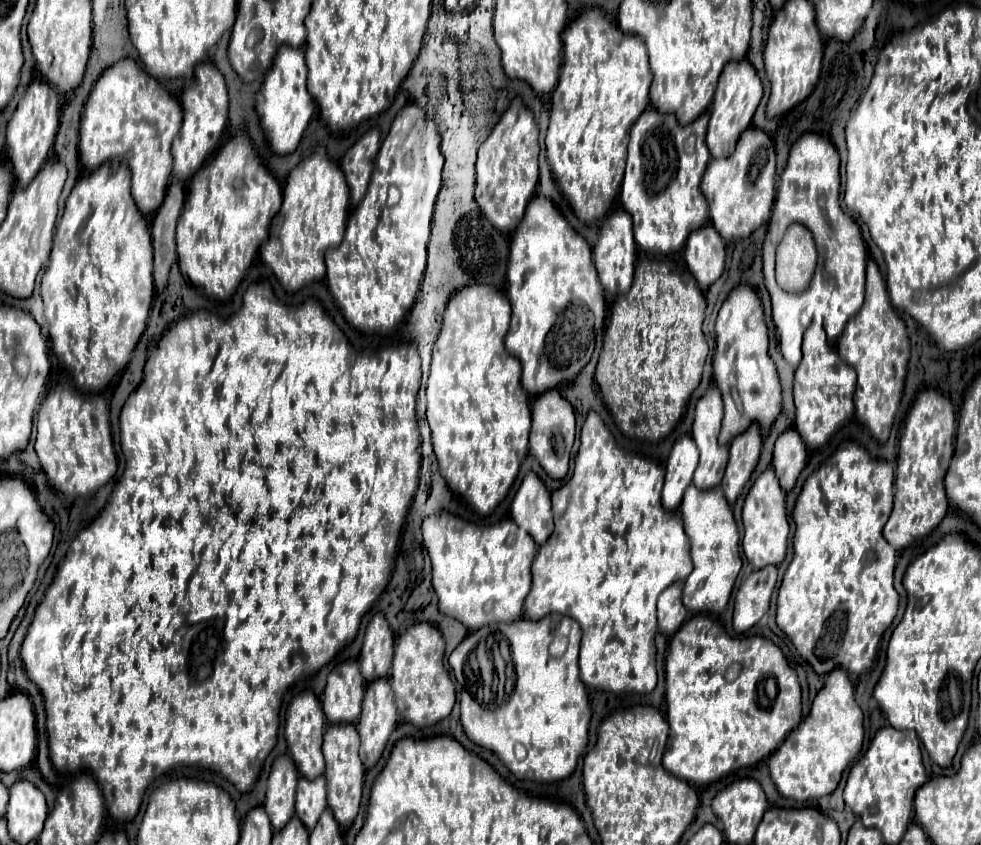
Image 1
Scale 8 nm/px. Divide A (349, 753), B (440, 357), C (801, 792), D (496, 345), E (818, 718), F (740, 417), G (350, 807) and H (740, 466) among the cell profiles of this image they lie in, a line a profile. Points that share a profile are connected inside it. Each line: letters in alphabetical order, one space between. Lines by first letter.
A G
B D
C E
F
H

